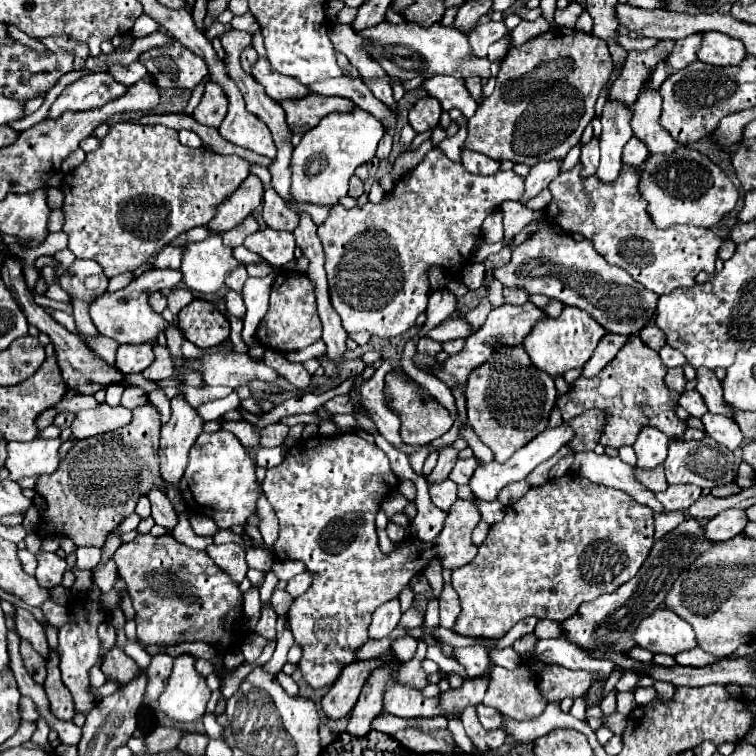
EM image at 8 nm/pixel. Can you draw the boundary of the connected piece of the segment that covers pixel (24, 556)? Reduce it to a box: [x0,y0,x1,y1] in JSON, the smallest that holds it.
[19,550,37,574]

